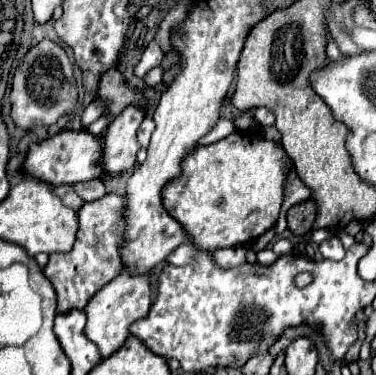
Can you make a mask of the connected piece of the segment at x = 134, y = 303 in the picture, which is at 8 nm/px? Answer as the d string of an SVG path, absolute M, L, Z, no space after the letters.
M123 270L117 278L113 278L107 286L103 286L93 300L85 306L87 314L87 326L85 336L99 348L103 358L109 358L127 338L129 338L129 326L149 314L151 308L151 284L149 274L133 274L129 270Z

